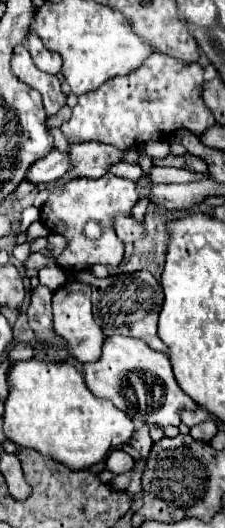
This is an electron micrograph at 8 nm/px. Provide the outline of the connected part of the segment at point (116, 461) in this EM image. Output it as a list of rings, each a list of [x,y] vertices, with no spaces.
[[[113,450],[109,454],[109,458],[107,458],[105,464],[107,464],[109,472],[113,472],[113,474],[125,474],[125,472],[129,472],[133,468],[135,460],[127,452],[123,452],[123,450]]]

